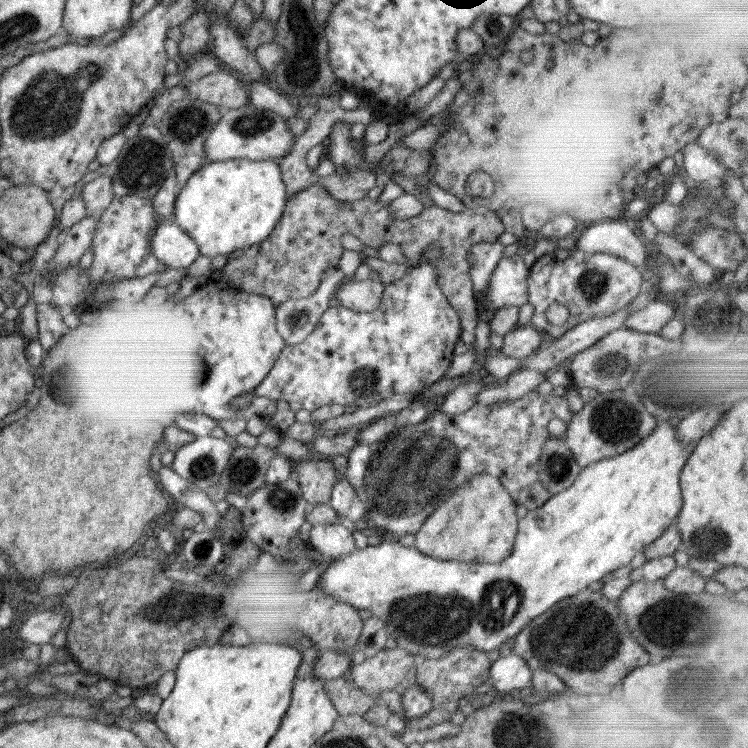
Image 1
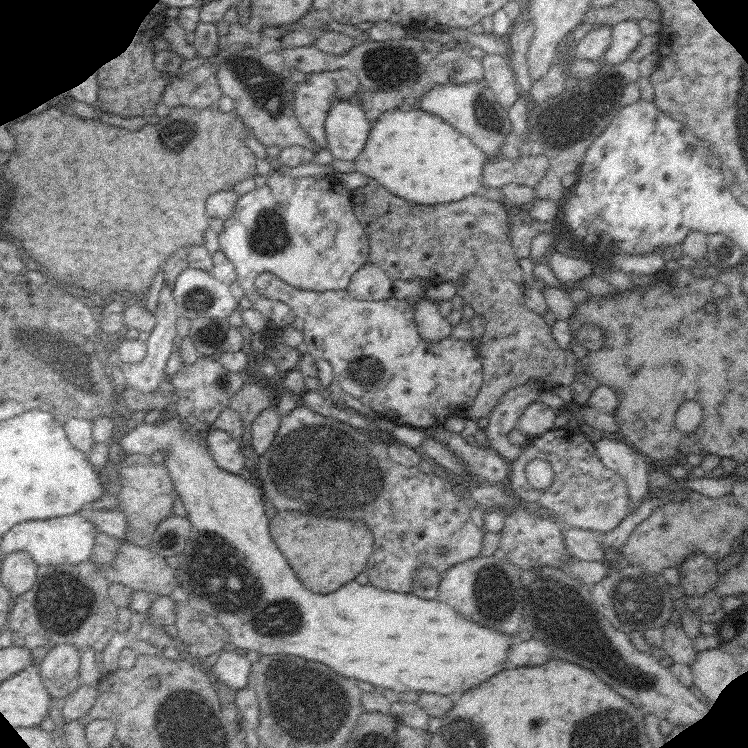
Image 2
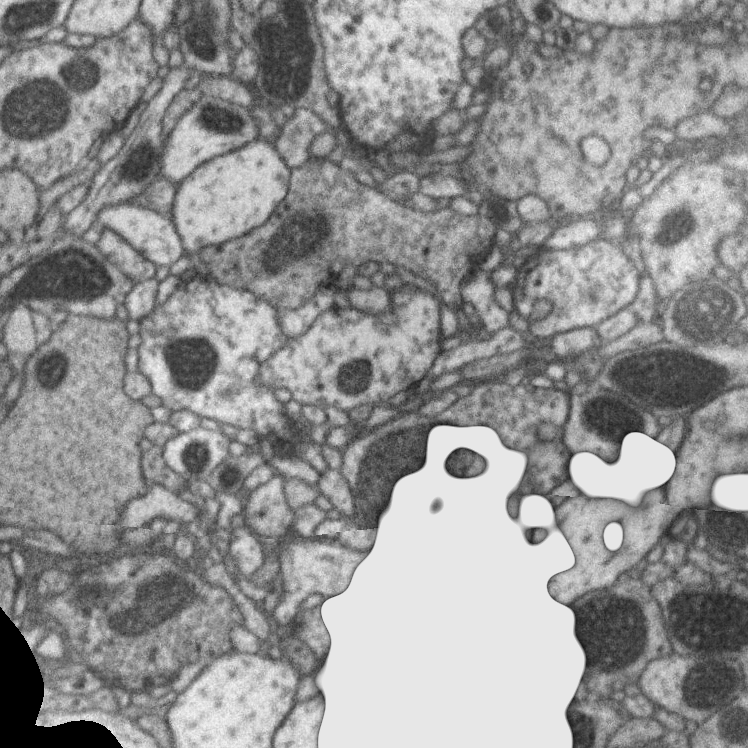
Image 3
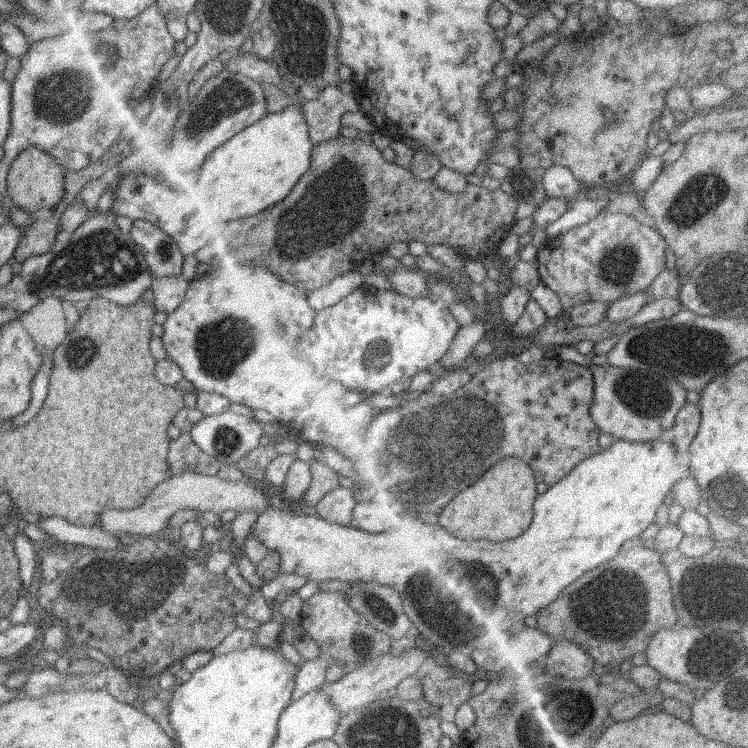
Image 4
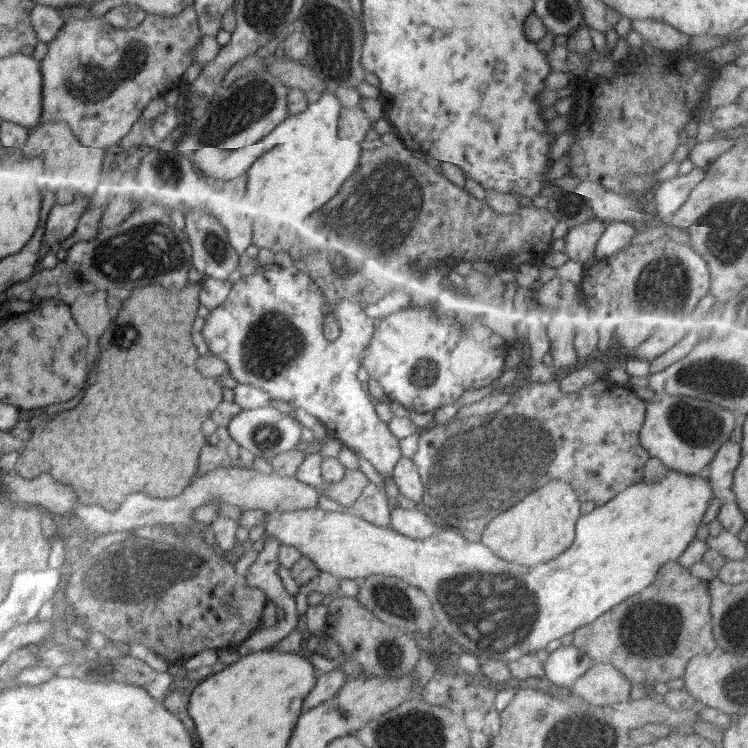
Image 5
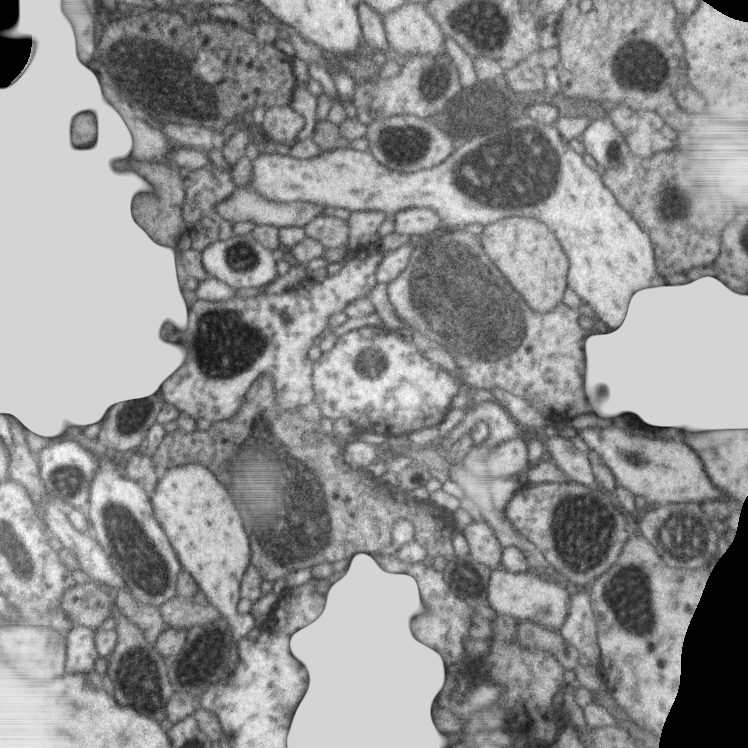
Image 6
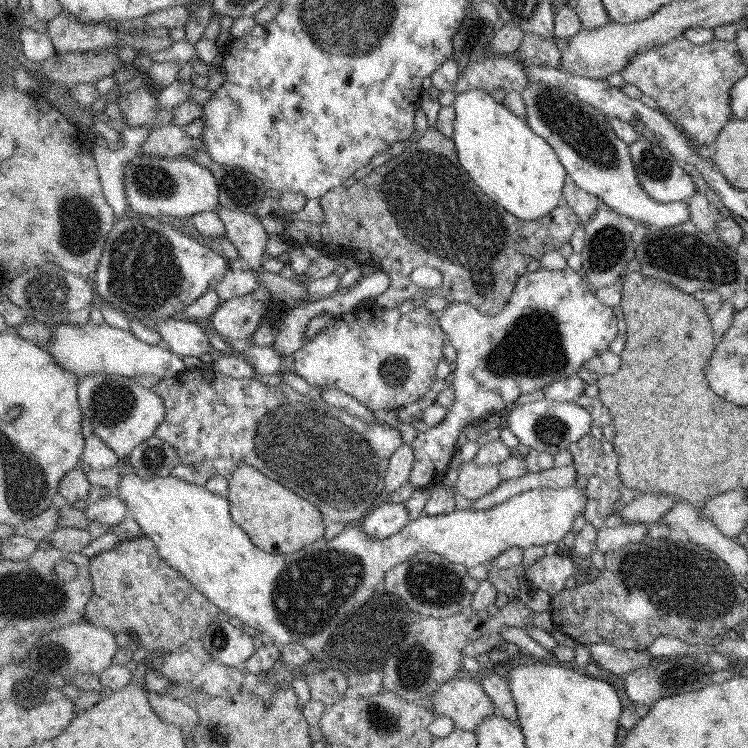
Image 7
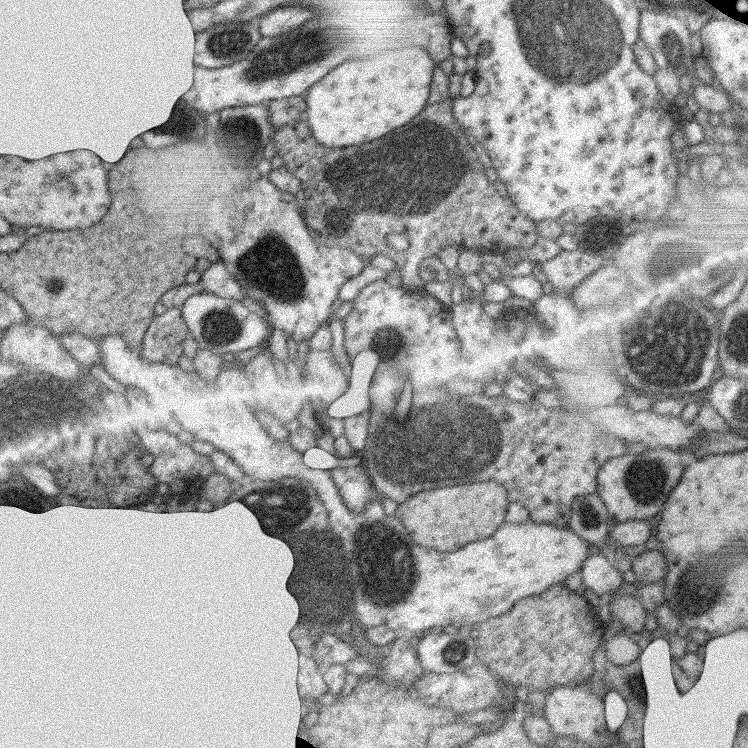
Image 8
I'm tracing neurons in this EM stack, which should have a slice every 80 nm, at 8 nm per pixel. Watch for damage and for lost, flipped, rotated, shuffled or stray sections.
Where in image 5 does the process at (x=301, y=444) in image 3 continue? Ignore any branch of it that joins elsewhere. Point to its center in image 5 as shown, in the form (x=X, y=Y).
(x=270, y=331)

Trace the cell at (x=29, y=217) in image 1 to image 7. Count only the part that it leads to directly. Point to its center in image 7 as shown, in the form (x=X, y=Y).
(x=745, y=153)

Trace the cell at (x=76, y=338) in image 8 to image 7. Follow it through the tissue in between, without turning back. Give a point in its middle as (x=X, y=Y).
(x=643, y=509)

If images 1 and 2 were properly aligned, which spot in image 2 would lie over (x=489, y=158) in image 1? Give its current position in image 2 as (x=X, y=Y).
(x=614, y=326)

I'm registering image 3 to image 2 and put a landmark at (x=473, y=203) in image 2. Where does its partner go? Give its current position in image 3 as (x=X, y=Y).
(x=293, y=189)

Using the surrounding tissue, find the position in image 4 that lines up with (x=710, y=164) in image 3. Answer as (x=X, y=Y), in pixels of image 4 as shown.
(x=730, y=138)

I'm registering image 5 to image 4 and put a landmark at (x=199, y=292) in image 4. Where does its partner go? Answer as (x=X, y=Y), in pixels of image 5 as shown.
(x=243, y=289)

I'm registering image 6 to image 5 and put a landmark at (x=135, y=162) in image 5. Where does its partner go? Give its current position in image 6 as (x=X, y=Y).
(x=39, y=472)

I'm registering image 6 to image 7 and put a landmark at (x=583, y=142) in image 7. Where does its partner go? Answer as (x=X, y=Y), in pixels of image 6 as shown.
(x=126, y=527)

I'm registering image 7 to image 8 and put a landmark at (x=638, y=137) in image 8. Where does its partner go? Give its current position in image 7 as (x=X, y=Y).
(x=242, y=82)

